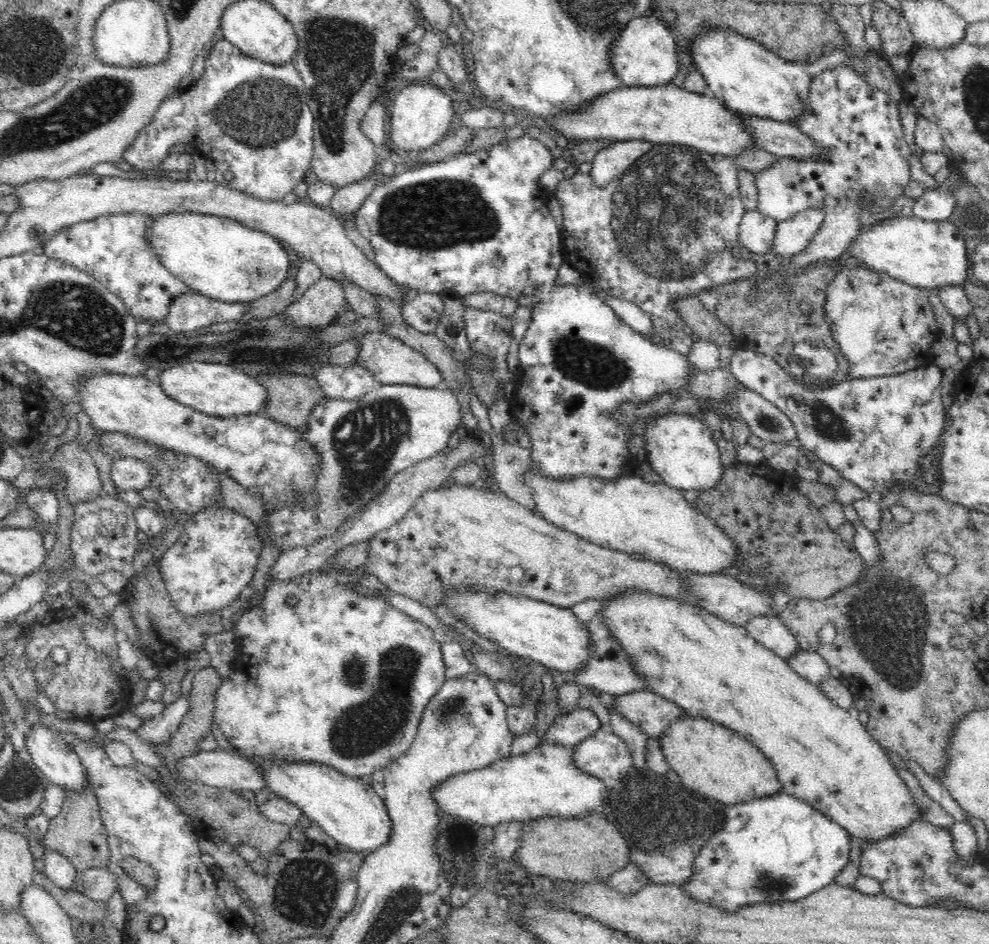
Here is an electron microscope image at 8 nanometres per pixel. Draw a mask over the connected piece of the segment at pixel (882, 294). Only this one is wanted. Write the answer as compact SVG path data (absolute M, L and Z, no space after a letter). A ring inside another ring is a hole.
M864 266L842 267L827 286L825 294L825 314L833 336L850 365L851 379L892 376L933 364L931 344L940 334L934 310L930 304L930 289L915 287Z

